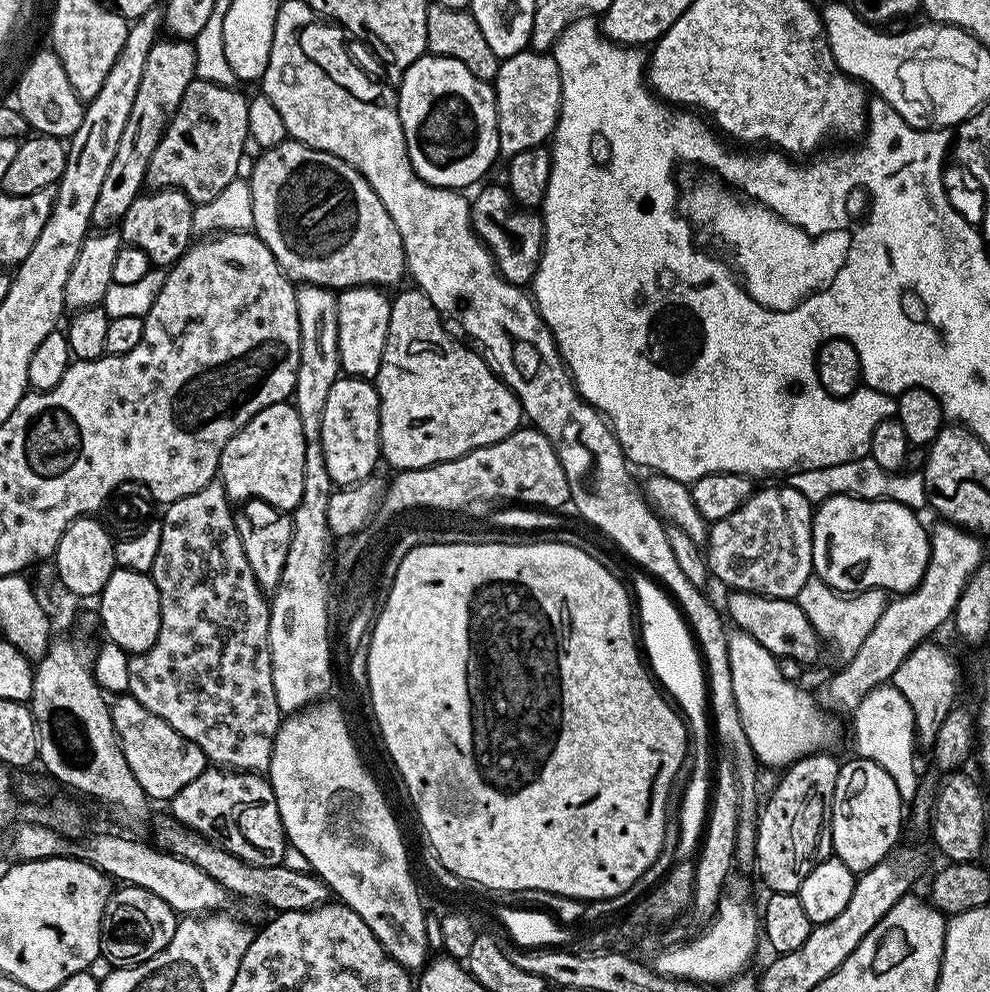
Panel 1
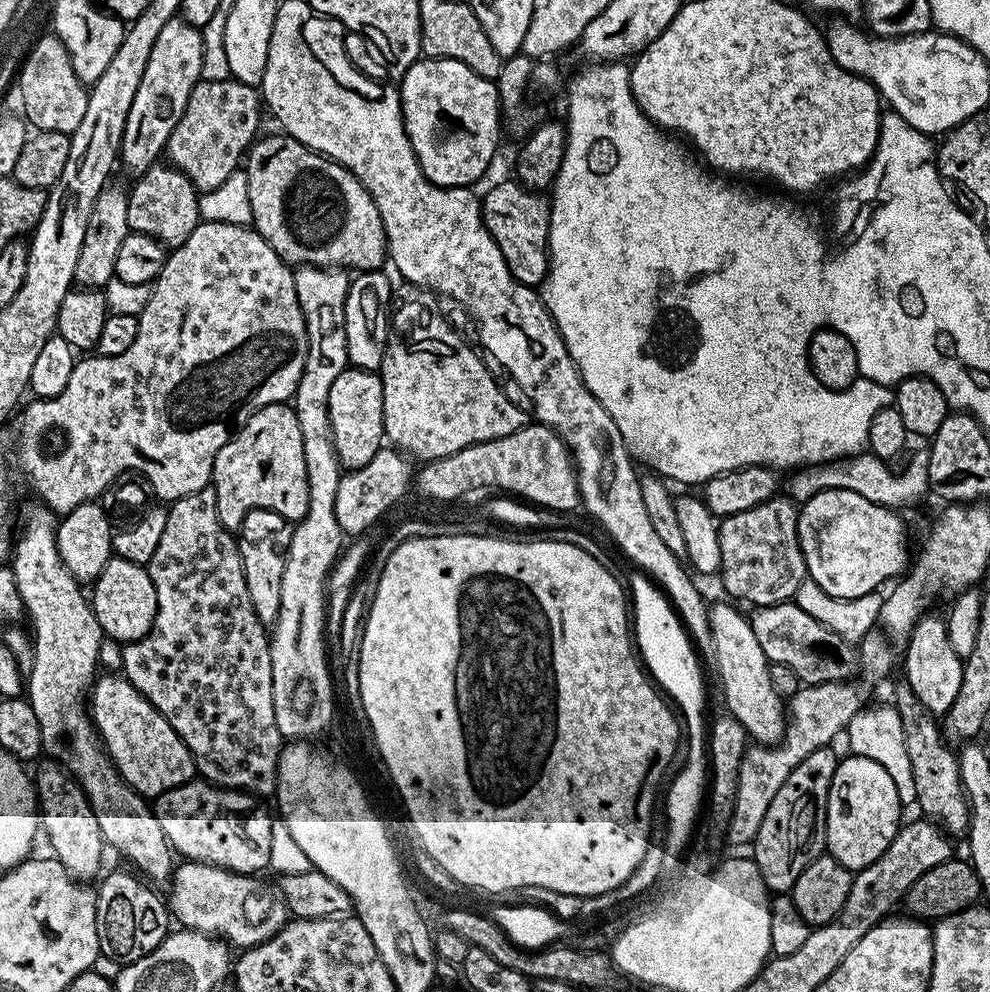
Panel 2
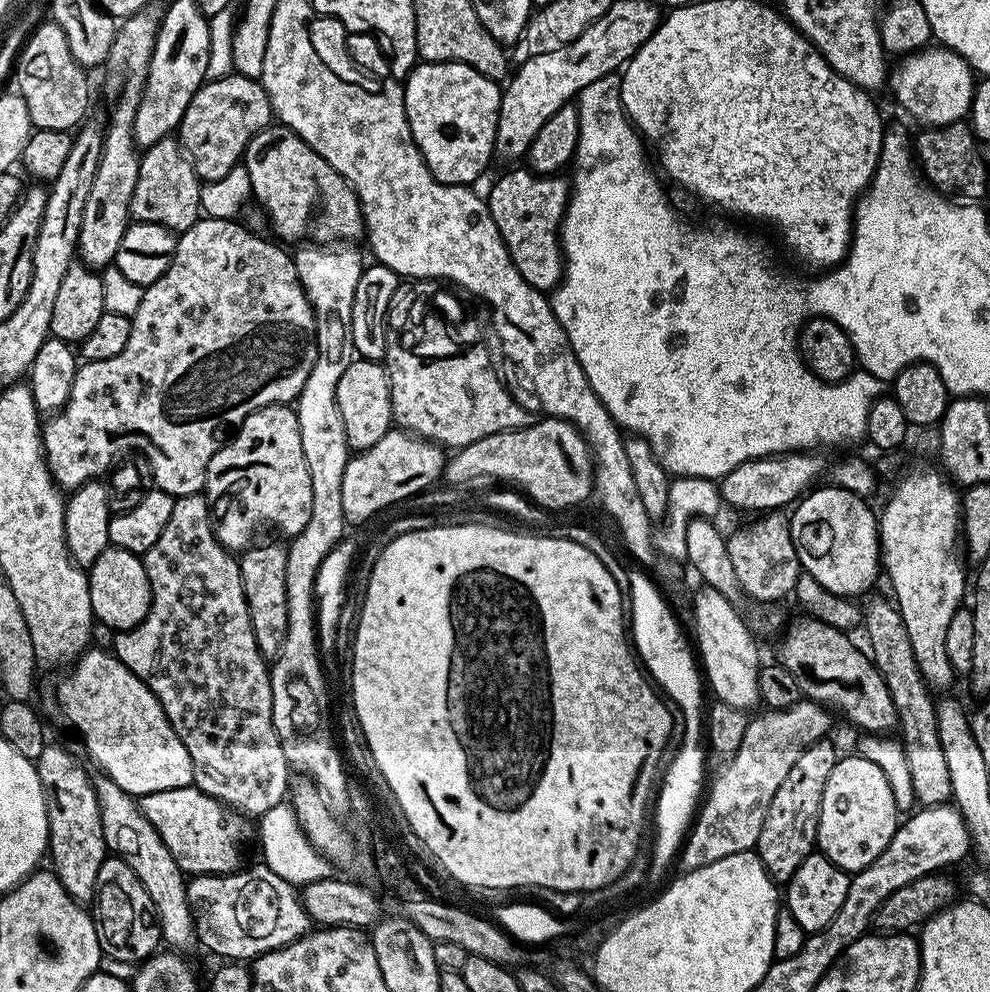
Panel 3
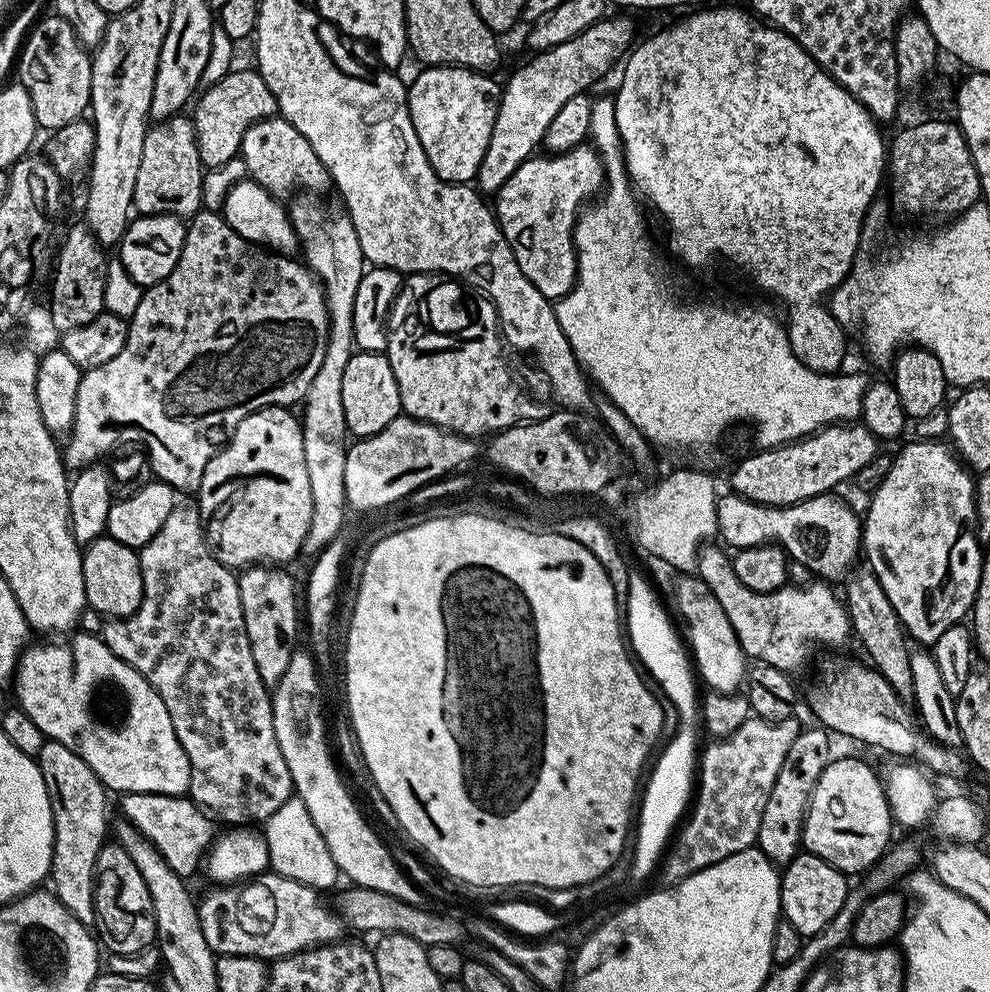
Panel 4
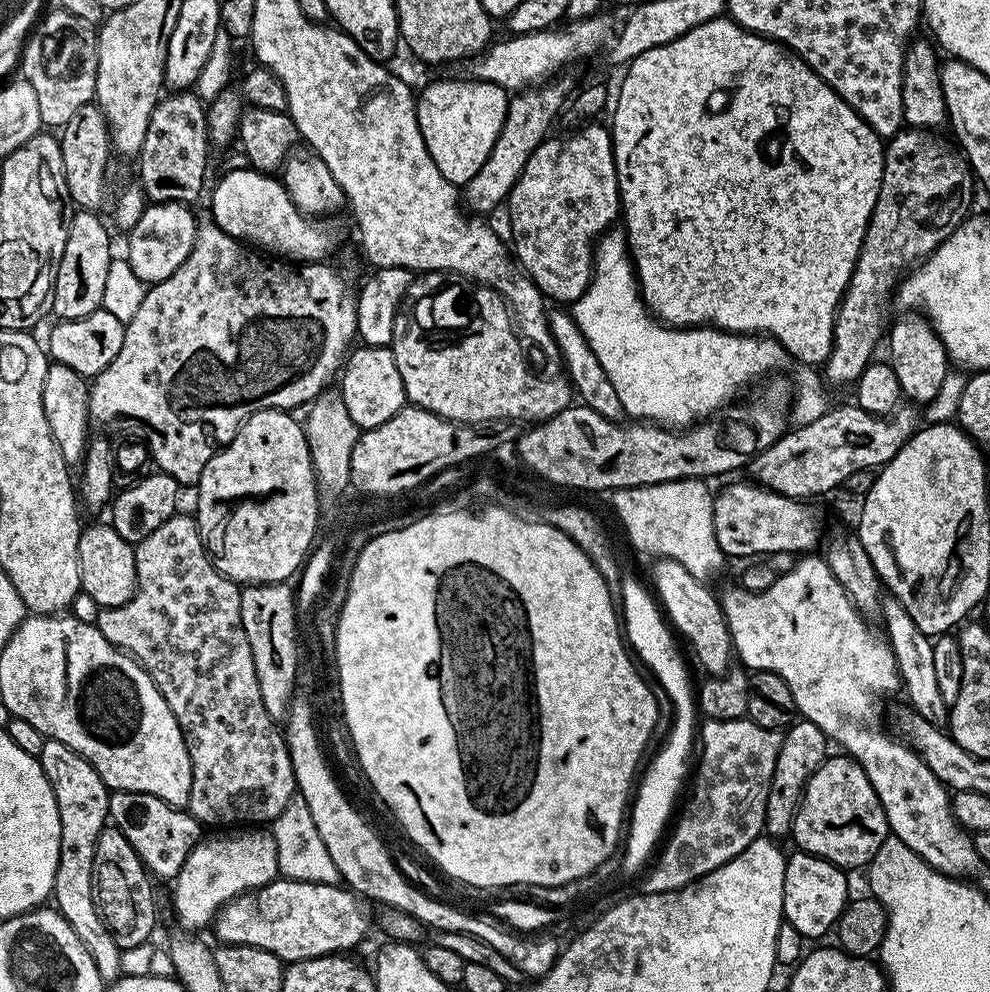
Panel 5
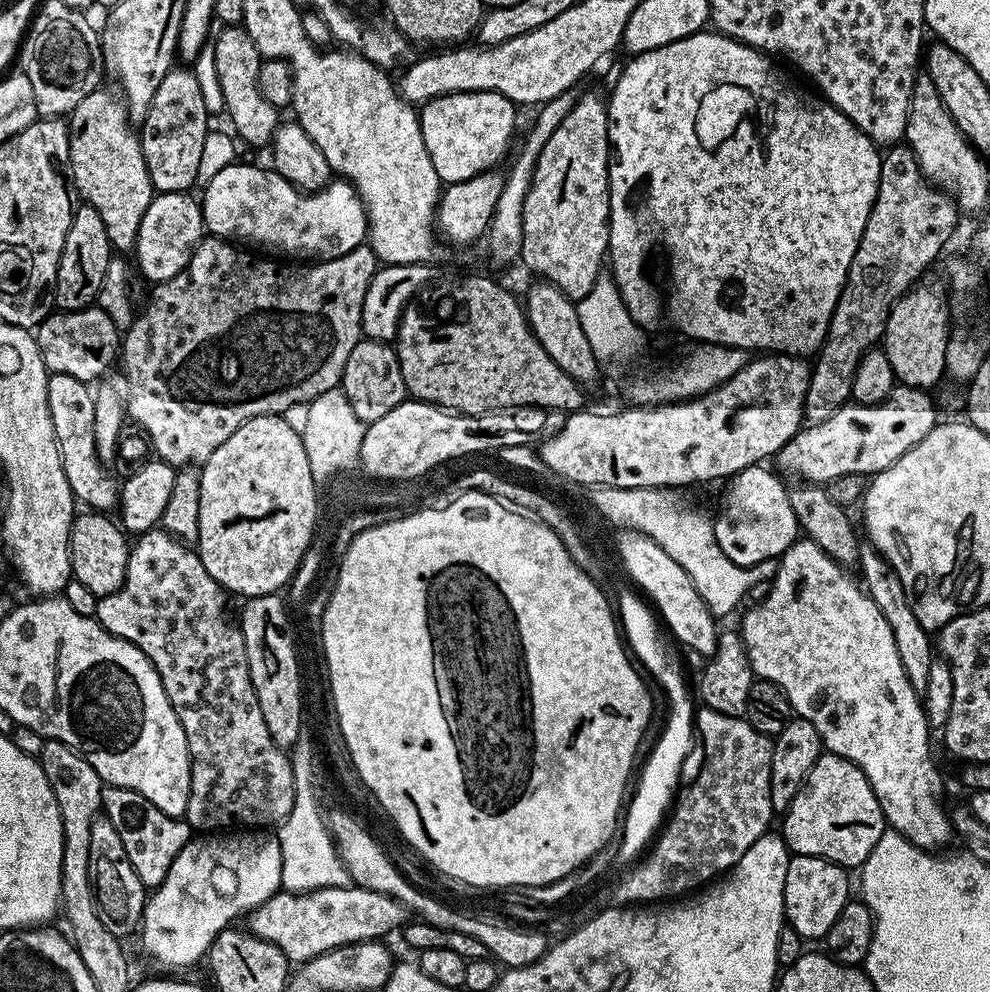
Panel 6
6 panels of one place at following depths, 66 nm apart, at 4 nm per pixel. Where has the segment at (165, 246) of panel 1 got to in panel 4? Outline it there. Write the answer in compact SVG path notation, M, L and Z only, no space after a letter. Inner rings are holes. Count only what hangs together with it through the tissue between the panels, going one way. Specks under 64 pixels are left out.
M188 114L157 120L146 134L138 182L134 182L133 209L141 216L178 216L191 218L201 211L205 174L196 145L196 131Z

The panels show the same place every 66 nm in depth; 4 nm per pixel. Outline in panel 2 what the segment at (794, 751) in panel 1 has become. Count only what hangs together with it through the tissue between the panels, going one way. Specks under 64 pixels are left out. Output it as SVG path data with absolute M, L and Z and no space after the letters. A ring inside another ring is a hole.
M713 603L708 609L712 631L712 652L716 656L716 672L720 675L720 688L724 691L727 715L738 718L749 737L757 745L779 744L784 736L786 704L772 685L768 659L754 638L754 630L747 615L743 616L737 605Z

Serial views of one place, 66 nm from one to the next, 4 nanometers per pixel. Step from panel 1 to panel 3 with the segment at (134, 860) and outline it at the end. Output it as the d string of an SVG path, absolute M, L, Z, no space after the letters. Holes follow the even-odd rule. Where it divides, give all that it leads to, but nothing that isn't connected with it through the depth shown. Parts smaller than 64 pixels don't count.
M263 866L246 868L223 874L193 876L188 880L188 905L196 927L196 939L214 955L224 956L220 958L228 962L251 962L270 950L294 942L310 930L310 919L300 901L297 885L278 878L274 870Z

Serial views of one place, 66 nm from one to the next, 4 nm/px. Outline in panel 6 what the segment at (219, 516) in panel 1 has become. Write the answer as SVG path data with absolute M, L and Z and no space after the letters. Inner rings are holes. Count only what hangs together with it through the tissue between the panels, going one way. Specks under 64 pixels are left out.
M157 526L149 532L139 533L135 537L128 554L128 565L126 566L126 578L124 584L114 594L99 597L96 601L95 619L110 634L138 646L142 654L154 666L166 694L170 698L170 706L174 706L174 714L178 714L178 722L182 722L182 730L186 734L188 743L188 757L192 760L192 791L188 794L188 810L186 819L188 825L200 834L212 834L217 830L268 830L273 826L284 823L294 806L294 794L296 793L296 779L292 777L292 761L289 753L280 748L274 738L270 738L270 730L266 730L266 721L262 718L262 709L258 707L258 694L254 694L254 686L250 682L250 666L246 662L246 646L235 623L228 621L228 612L224 609L224 596L226 589L214 578L210 578L210 570L202 566L202 558L199 551L193 550L189 545L175 536Z

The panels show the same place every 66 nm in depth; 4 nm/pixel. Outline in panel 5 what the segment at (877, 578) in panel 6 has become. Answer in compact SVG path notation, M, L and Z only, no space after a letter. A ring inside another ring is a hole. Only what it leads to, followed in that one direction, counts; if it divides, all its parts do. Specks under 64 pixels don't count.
M888 598L882 604L882 617L888 644L896 659L900 671L900 682L903 695L908 695L907 703L913 712L922 714L926 722L947 725L950 715L950 705L942 698L942 689L938 686L938 674L934 671L934 640L933 637L922 634L918 626L914 626L914 618L906 614L906 610L894 599Z

